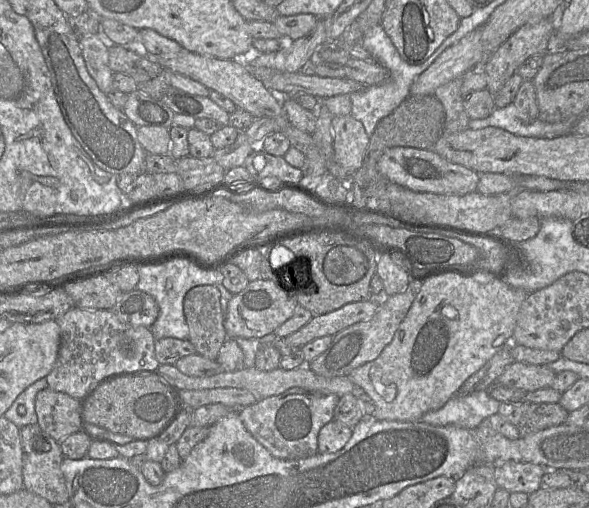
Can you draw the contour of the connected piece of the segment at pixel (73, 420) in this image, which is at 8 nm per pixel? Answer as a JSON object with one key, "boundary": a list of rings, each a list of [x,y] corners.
{"boundary":[[[46,388],[36,395],[37,424],[59,442],[82,429],[81,407],[82,401]]]}

